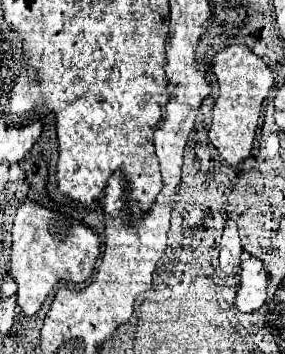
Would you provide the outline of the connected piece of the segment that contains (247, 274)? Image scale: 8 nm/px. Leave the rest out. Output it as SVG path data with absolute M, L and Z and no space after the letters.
M248 257L242 261L242 271L238 277L238 295L236 295L236 307L242 313L254 313L260 309L266 301L266 287L268 287L268 275L264 271L264 265L256 257Z

